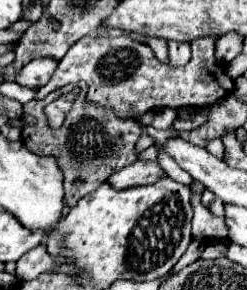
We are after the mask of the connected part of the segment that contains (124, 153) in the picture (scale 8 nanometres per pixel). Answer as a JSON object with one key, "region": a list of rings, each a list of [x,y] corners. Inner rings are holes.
{"region":[[[59,88],[45,100],[31,100],[23,106],[21,138],[23,138],[23,144],[31,152],[35,152],[39,156],[53,154],[59,160],[59,168],[63,170],[63,176],[65,176],[65,204],[75,206],[75,202],[79,202],[85,194],[99,188],[107,180],[107,176],[111,176],[113,172],[117,172],[123,166],[137,160],[135,142],[141,136],[141,126],[135,118],[119,118],[113,112],[113,108],[89,102],[87,88],[81,88],[79,98],[75,100],[73,108],[67,112],[63,126],[59,130],[51,130],[45,122],[43,108],[45,108],[45,104],[59,98],[65,90],[67,88]],[[75,178],[83,178],[85,186],[75,188],[75,184],[73,184]]]}

